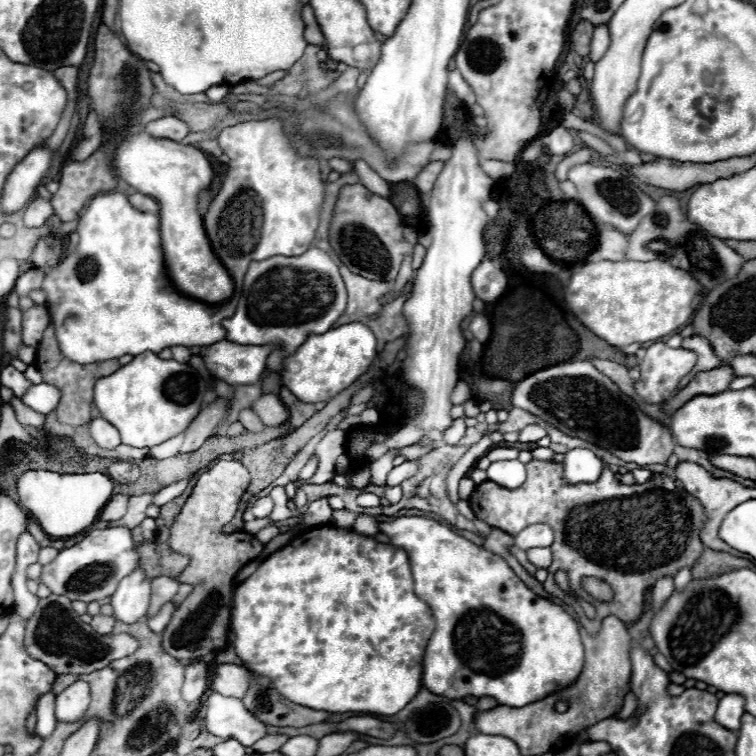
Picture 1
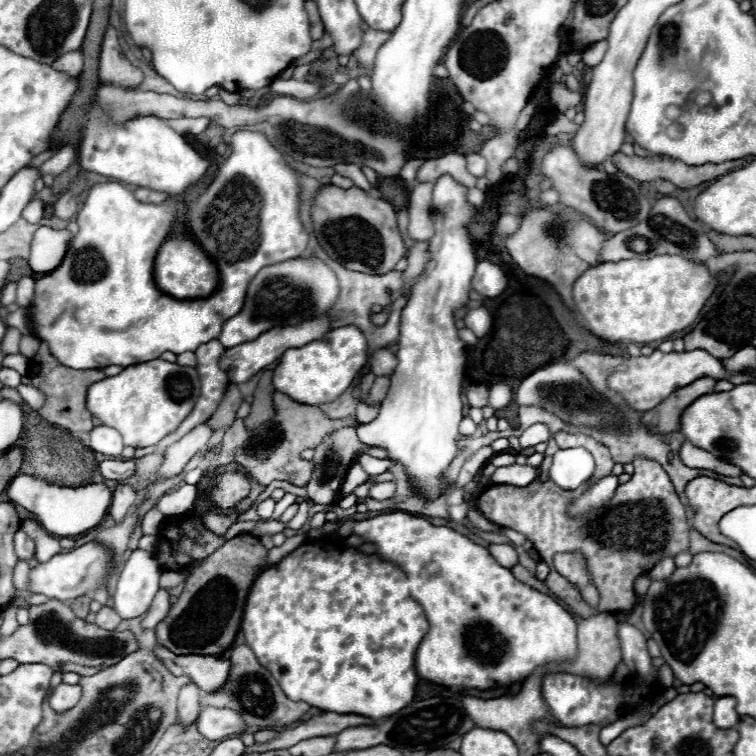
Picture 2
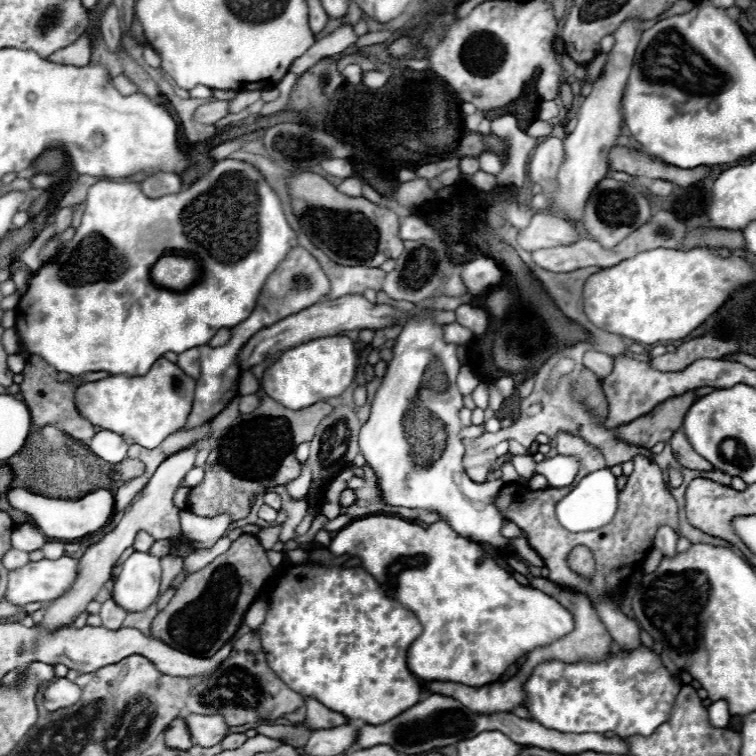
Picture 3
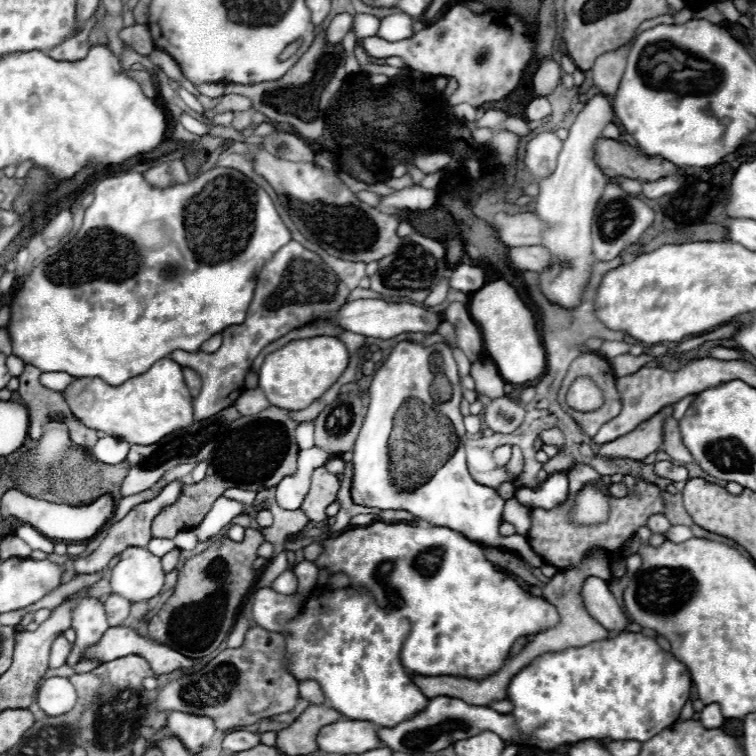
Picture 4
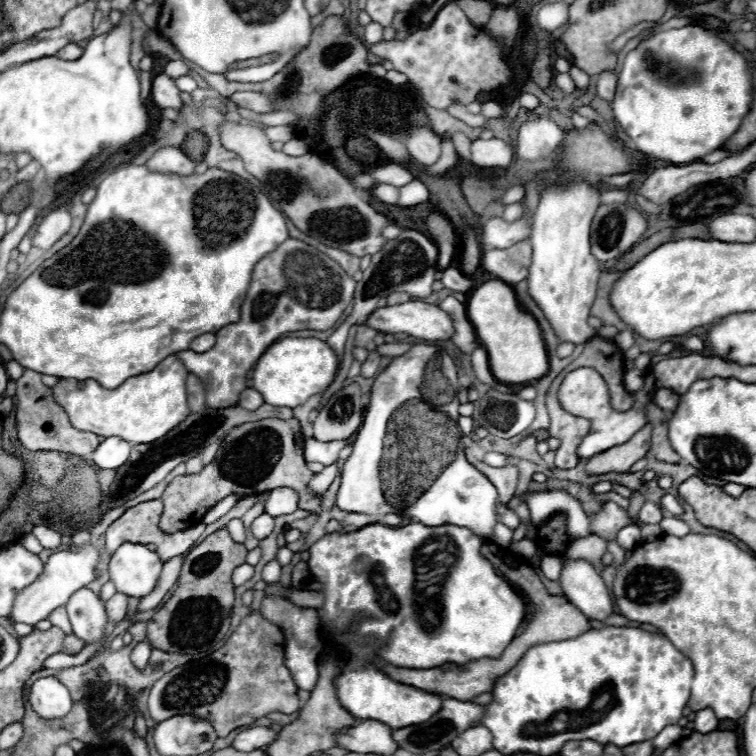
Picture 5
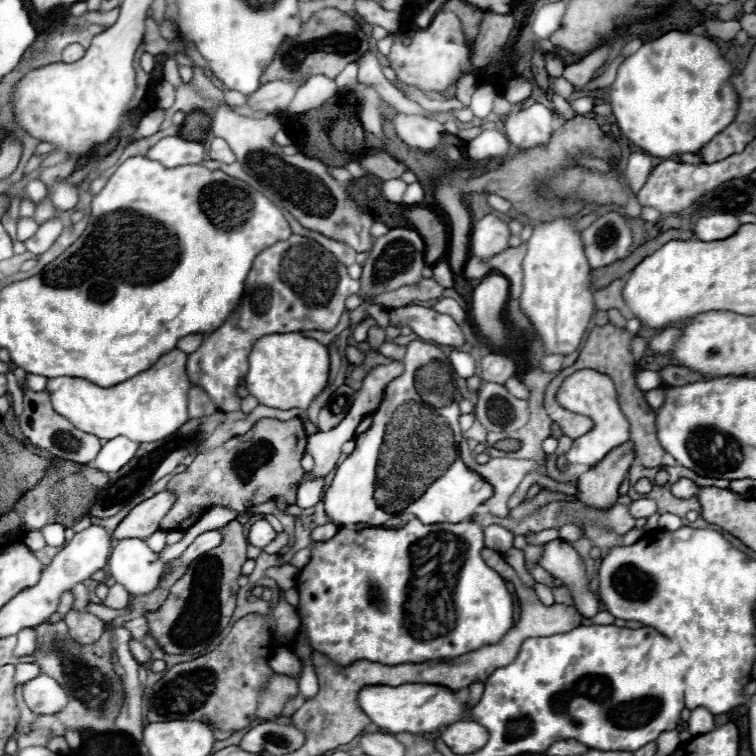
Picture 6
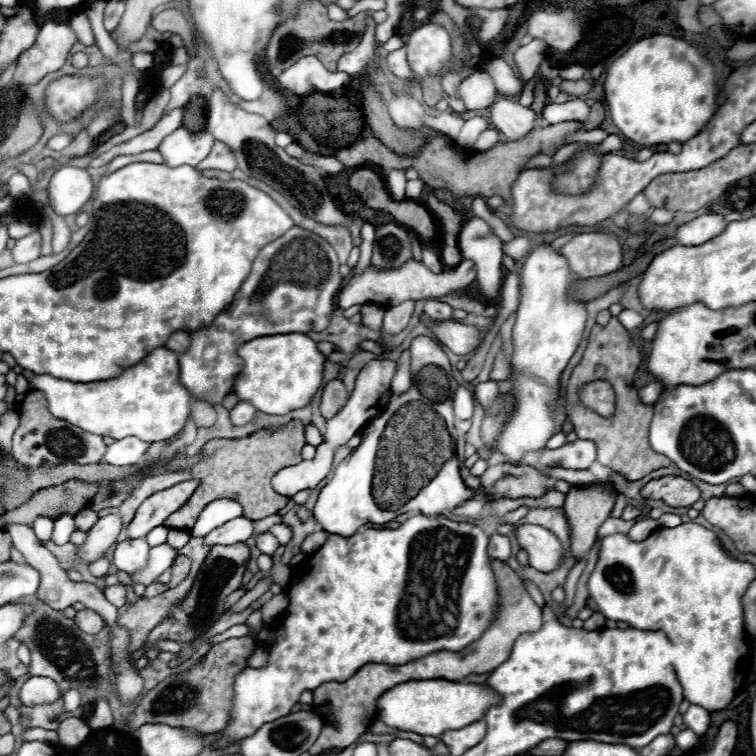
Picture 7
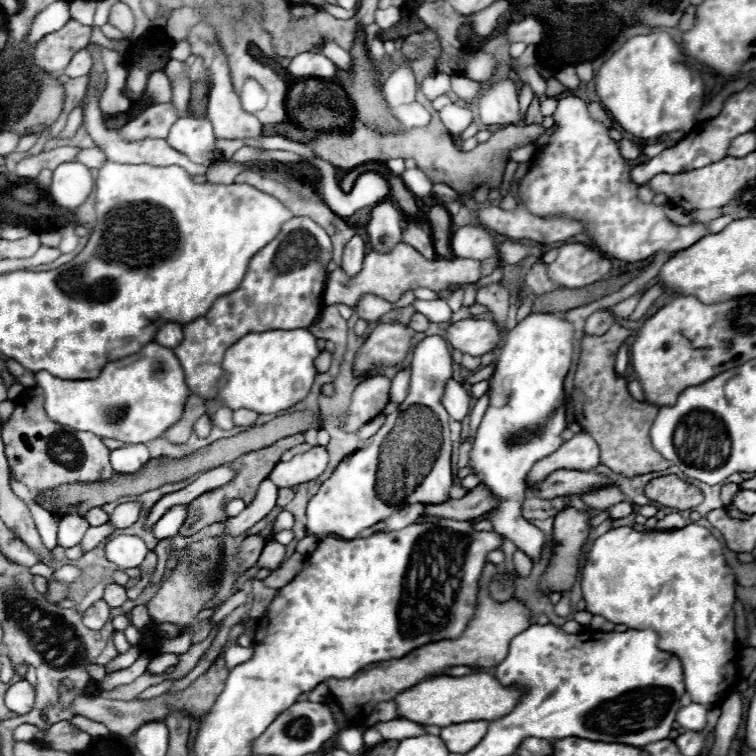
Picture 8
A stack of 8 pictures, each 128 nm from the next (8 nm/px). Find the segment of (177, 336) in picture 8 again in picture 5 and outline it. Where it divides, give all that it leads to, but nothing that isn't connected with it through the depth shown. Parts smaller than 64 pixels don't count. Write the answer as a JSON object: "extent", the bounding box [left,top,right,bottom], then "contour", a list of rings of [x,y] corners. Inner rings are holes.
{"extent":[188,334,216,352],"contour":[[[202,334],[202,336],[194,338],[188,348],[194,350],[194,352],[206,352],[206,350],[210,350],[214,346],[214,342],[216,342],[214,334]]]}

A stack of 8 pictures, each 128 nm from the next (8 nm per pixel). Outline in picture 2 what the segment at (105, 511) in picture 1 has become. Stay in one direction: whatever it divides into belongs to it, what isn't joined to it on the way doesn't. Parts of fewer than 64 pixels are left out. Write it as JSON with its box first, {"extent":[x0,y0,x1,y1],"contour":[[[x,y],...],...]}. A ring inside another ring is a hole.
{"extent":[108,486,136,522],"contour":[[[116,486],[110,508],[108,508],[108,516],[114,518],[116,522],[120,522],[134,502],[136,502],[136,492],[132,486]]]}

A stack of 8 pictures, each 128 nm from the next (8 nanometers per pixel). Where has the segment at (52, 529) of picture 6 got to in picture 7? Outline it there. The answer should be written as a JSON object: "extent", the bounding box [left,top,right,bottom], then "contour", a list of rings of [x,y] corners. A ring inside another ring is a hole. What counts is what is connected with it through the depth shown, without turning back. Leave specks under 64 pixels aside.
{"extent":[52,514,76,546],"contour":[[[68,514],[60,516],[60,518],[56,520],[56,524],[54,524],[52,542],[54,542],[54,544],[60,544],[60,546],[66,544],[66,542],[70,540],[70,536],[72,536],[74,530],[76,530],[76,522],[74,522],[74,518],[68,516]]]}

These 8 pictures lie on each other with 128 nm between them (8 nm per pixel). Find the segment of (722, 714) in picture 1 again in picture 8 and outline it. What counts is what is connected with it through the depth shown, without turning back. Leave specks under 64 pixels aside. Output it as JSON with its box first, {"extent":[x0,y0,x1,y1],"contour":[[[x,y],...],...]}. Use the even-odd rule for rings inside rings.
{"extent":[676,704,708,732],"contour":[[[688,704],[688,706],[682,706],[678,712],[676,712],[676,722],[684,728],[684,730],[694,730],[694,732],[700,732],[704,730],[706,726],[706,714],[708,714],[708,708],[704,704]]]}

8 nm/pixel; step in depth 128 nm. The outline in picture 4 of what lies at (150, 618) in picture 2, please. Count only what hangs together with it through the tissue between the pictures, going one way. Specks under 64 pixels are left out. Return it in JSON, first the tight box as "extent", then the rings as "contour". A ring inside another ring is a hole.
{"extent":[162,548,180,572],"contour":[[[178,548],[170,550],[168,554],[164,554],[164,556],[162,556],[162,568],[164,568],[166,572],[174,570],[174,568],[176,568],[176,564],[178,564],[178,558],[180,558],[180,550],[178,550]]]}

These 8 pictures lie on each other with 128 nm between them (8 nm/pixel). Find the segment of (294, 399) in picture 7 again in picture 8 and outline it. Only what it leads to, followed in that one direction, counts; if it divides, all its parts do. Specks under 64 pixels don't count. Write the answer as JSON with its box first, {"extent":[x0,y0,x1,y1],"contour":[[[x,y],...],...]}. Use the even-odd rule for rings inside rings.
{"extent":[216,328,320,414],"contour":[[[306,328],[250,332],[224,352],[224,360],[222,360],[224,374],[220,376],[220,382],[218,382],[216,400],[222,402],[222,406],[228,406],[232,410],[248,408],[258,414],[278,414],[308,396],[310,386],[318,374],[314,368],[314,360],[318,354],[320,350],[316,346],[316,338]]]}

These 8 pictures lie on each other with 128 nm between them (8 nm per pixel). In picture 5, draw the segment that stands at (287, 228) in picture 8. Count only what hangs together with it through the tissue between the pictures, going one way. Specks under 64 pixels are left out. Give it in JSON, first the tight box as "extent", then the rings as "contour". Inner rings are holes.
{"extent":[178,238,354,408],"contour":[[[288,238],[254,266],[240,320],[216,332],[212,350],[202,354],[184,350],[178,358],[188,372],[202,380],[208,408],[238,406],[238,396],[246,388],[246,376],[264,350],[286,332],[330,330],[352,302],[354,288],[354,278],[344,274],[338,262],[302,240]]]}

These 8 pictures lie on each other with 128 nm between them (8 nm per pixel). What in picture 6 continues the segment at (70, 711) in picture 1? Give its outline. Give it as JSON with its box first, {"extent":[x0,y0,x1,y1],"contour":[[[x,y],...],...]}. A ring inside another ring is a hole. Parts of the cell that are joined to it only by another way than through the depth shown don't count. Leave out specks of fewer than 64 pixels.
{"extent":[22,674,68,714],"contour":[[[40,674],[28,680],[22,686],[22,694],[24,694],[26,706],[36,714],[56,714],[68,702],[64,688],[46,674]]]}

